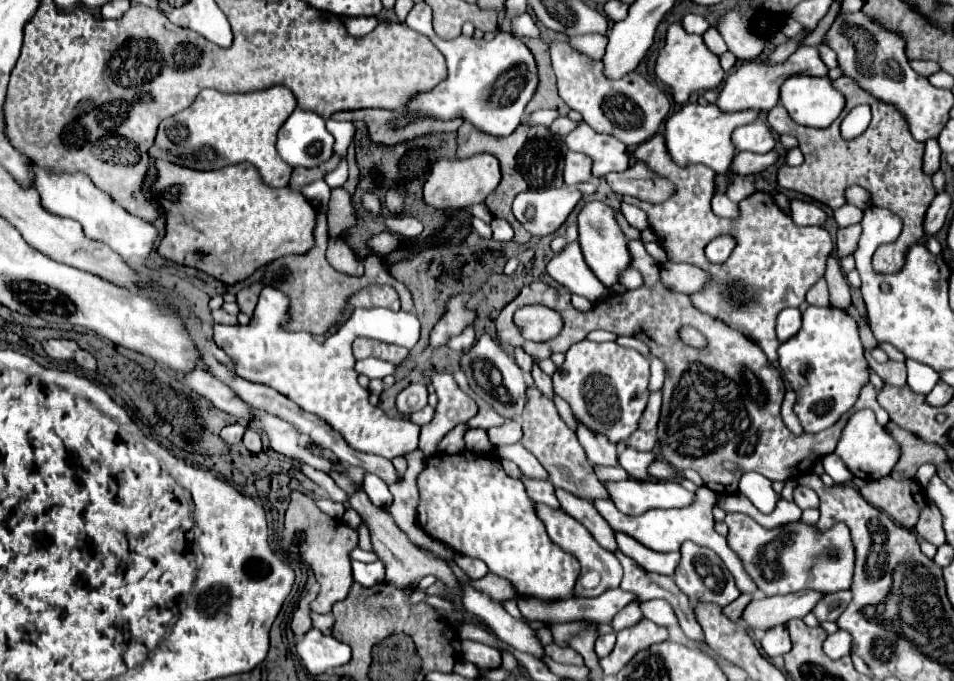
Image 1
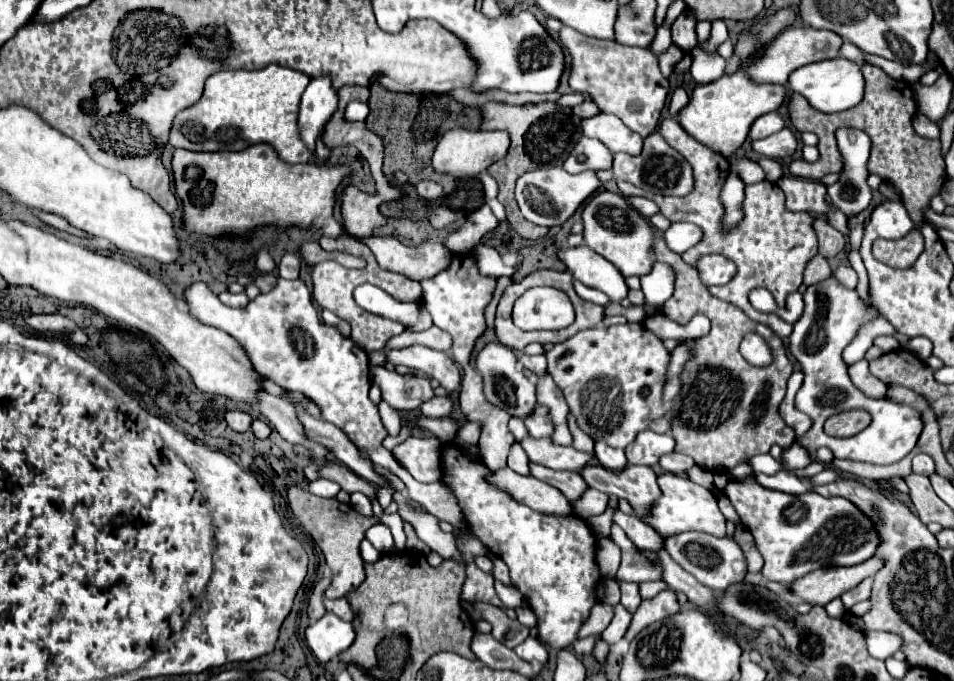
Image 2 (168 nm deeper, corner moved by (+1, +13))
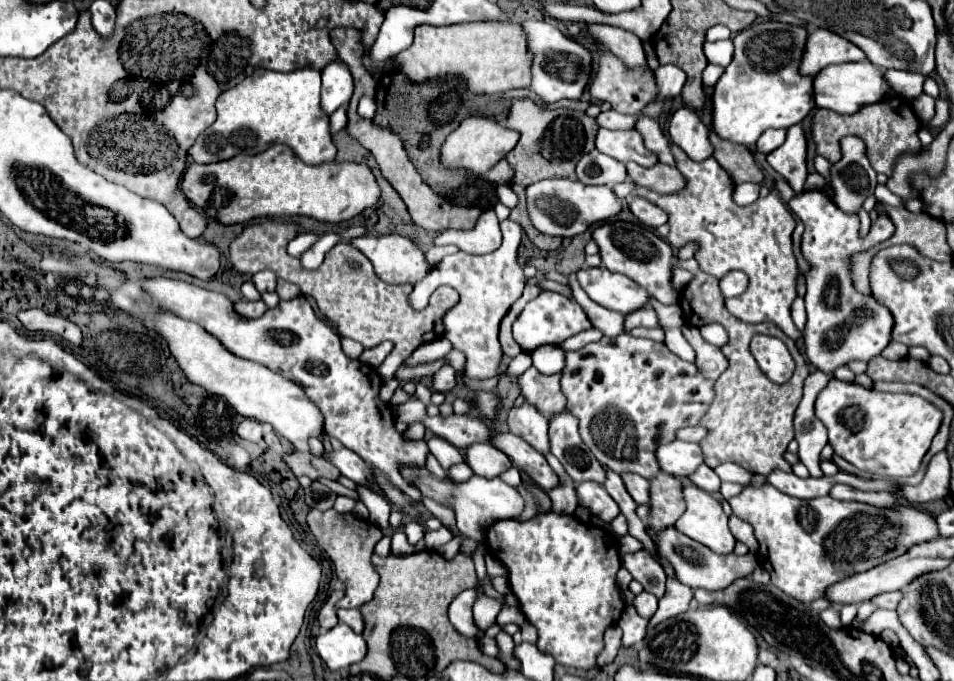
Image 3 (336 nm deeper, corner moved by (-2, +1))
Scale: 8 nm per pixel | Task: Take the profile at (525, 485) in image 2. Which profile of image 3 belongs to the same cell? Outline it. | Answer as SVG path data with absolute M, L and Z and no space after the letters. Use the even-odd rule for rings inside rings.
M399 465L399 471L407 481L411 481L421 491L423 497L429 497L441 505L451 505L451 509L455 511L457 529L467 539L477 539L477 541L485 539L489 525L493 525L495 521L513 519L513 517L521 515L521 511L523 511L523 501L521 501L521 495L517 493L517 489L503 483L499 477L485 479L481 475L473 475L471 479L467 479L463 483L455 483L449 475L443 477L443 481L439 481L439 477L431 477L427 473L427 469L423 469L423 465Z

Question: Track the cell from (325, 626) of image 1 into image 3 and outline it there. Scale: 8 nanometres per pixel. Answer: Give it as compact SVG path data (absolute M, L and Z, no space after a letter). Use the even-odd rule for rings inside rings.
M337 609L337 617L341 623L349 625L357 635L363 637L364 621L359 609Z

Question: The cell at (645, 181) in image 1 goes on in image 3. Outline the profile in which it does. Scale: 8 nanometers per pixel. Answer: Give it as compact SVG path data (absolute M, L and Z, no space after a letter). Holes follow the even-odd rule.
M627 163L627 175L637 185L643 185L657 193L675 193L685 187L683 183L685 179L677 171L677 167L669 167L663 163L657 163L653 167L641 167L637 163Z

